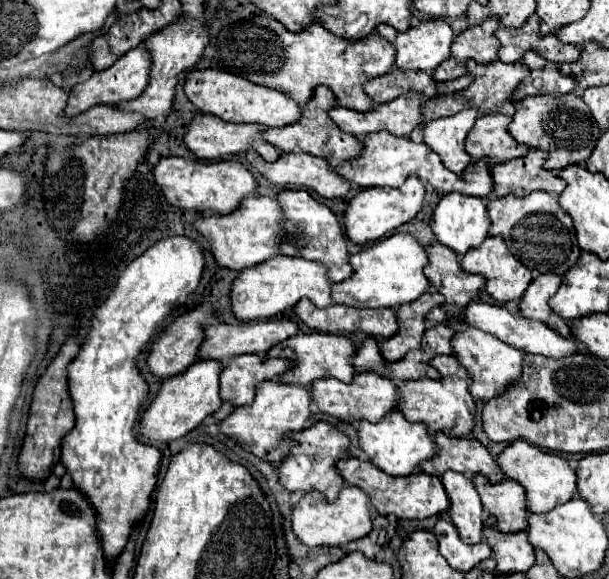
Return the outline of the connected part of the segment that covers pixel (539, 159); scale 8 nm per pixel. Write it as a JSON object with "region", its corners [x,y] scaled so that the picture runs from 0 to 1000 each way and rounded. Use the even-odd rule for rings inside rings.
{"region":[[[869,259],[859,273],[846,273],[846,276],[836,276],[829,283],[813,283],[806,290],[806,304],[810,304],[806,342],[819,342],[819,339],[833,339],[833,335],[859,342],[872,328],[898,328],[905,335],[921,335],[931,318],[921,307],[915,307],[908,294],[895,294],[892,290],[895,273],[898,273],[895,263],[888,263],[888,259]]]}

